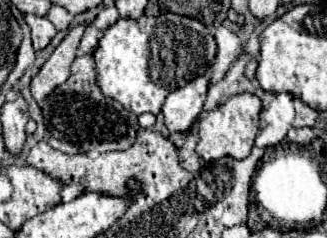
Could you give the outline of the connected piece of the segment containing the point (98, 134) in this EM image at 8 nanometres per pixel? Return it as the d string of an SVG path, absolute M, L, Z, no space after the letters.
M91 55L75 57L71 65L71 77L41 103L41 111L47 131L61 143L75 147L77 153L107 153L129 149L135 143L139 131L137 115L123 109L123 105L119 105L115 99L105 97L97 87L95 61Z

